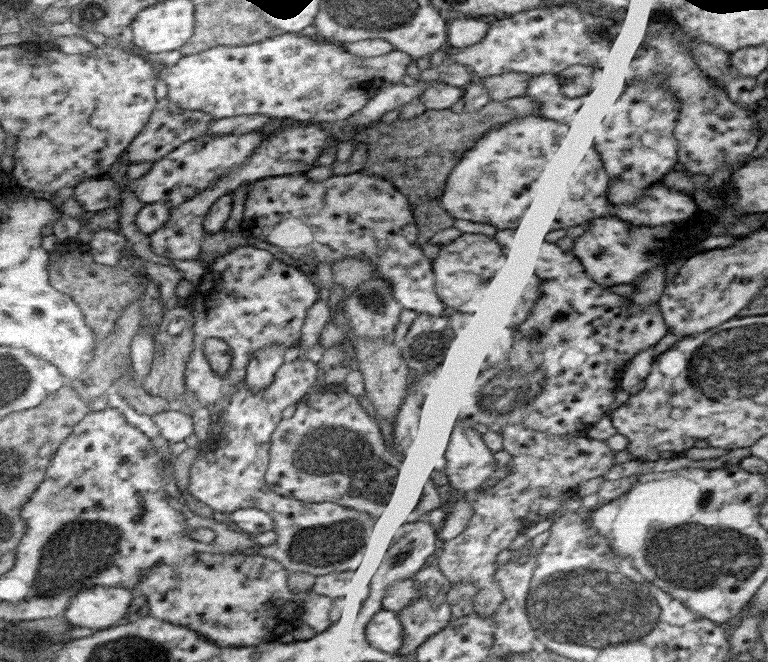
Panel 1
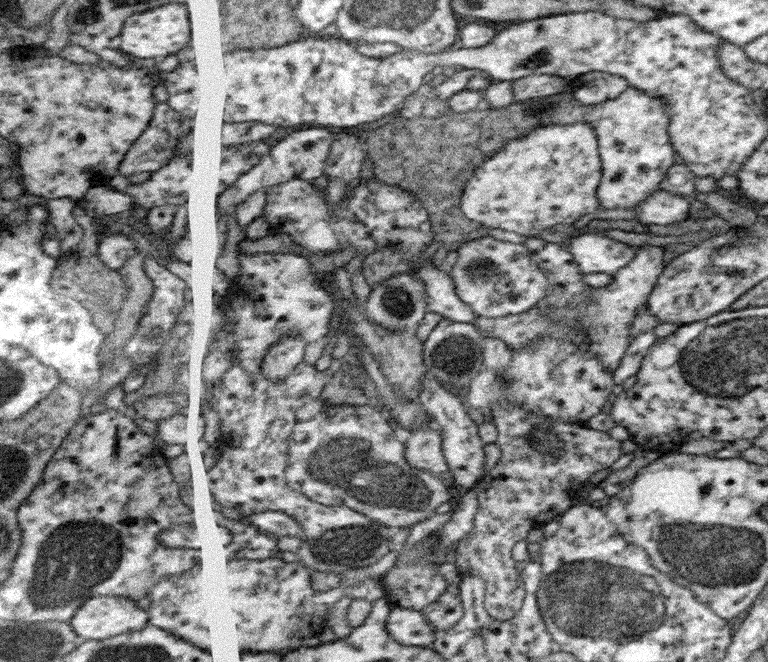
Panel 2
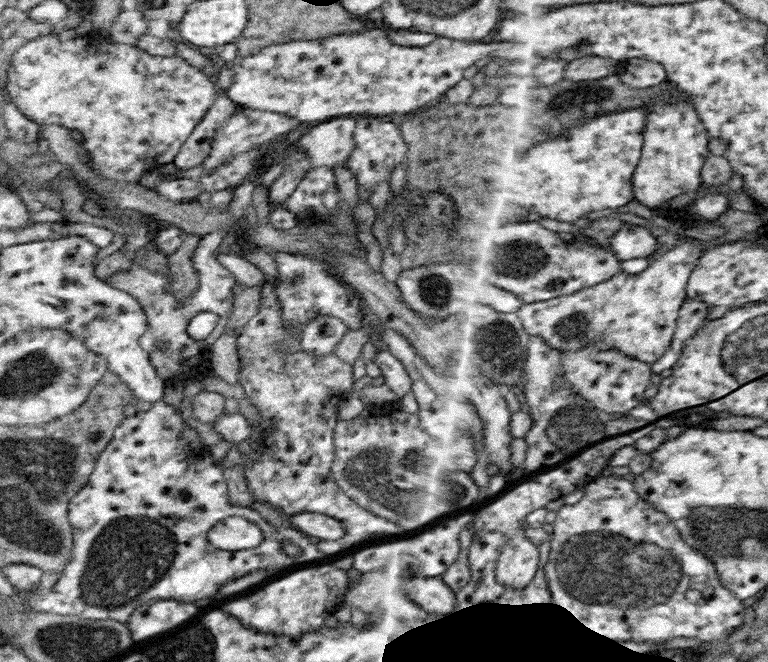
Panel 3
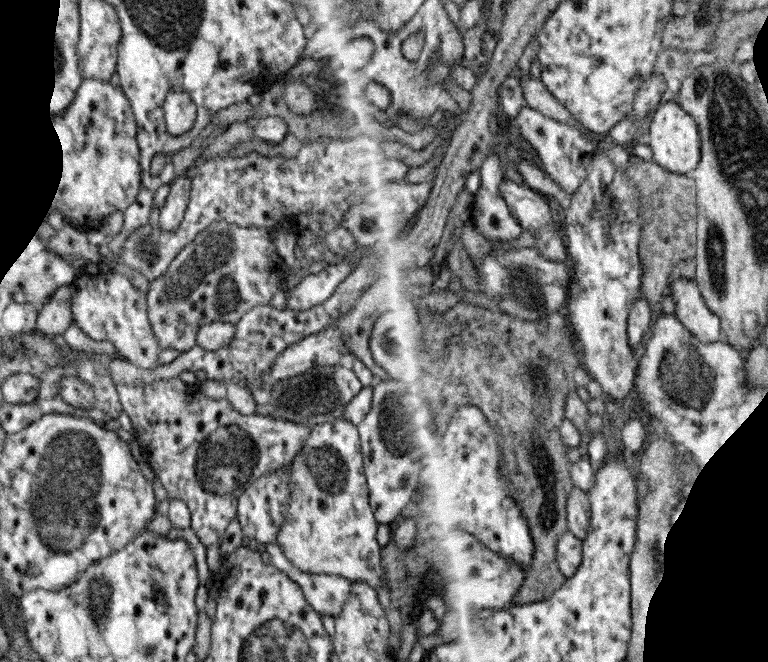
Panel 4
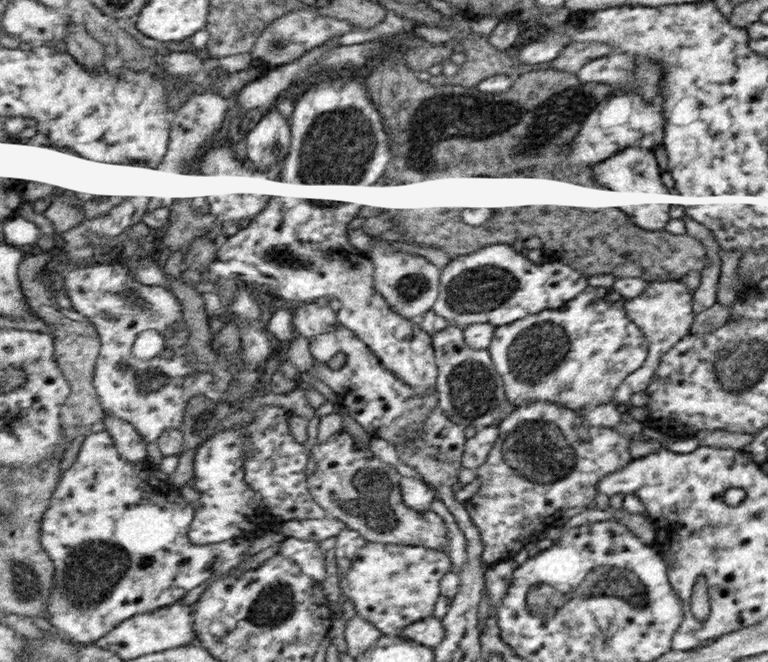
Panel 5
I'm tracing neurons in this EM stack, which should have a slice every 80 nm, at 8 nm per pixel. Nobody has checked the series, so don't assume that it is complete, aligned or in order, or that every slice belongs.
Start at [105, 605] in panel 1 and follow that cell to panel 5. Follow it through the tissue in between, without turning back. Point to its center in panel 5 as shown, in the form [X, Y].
[172, 626]

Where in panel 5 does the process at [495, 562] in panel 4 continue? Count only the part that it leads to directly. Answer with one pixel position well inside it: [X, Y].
[633, 175]

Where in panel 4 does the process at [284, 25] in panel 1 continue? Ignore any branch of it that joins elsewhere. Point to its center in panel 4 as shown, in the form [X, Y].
[699, 322]

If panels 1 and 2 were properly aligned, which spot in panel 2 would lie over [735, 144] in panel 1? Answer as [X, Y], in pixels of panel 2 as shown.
[735, 139]

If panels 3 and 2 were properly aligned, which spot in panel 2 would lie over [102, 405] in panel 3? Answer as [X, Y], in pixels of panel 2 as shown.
[54, 413]

